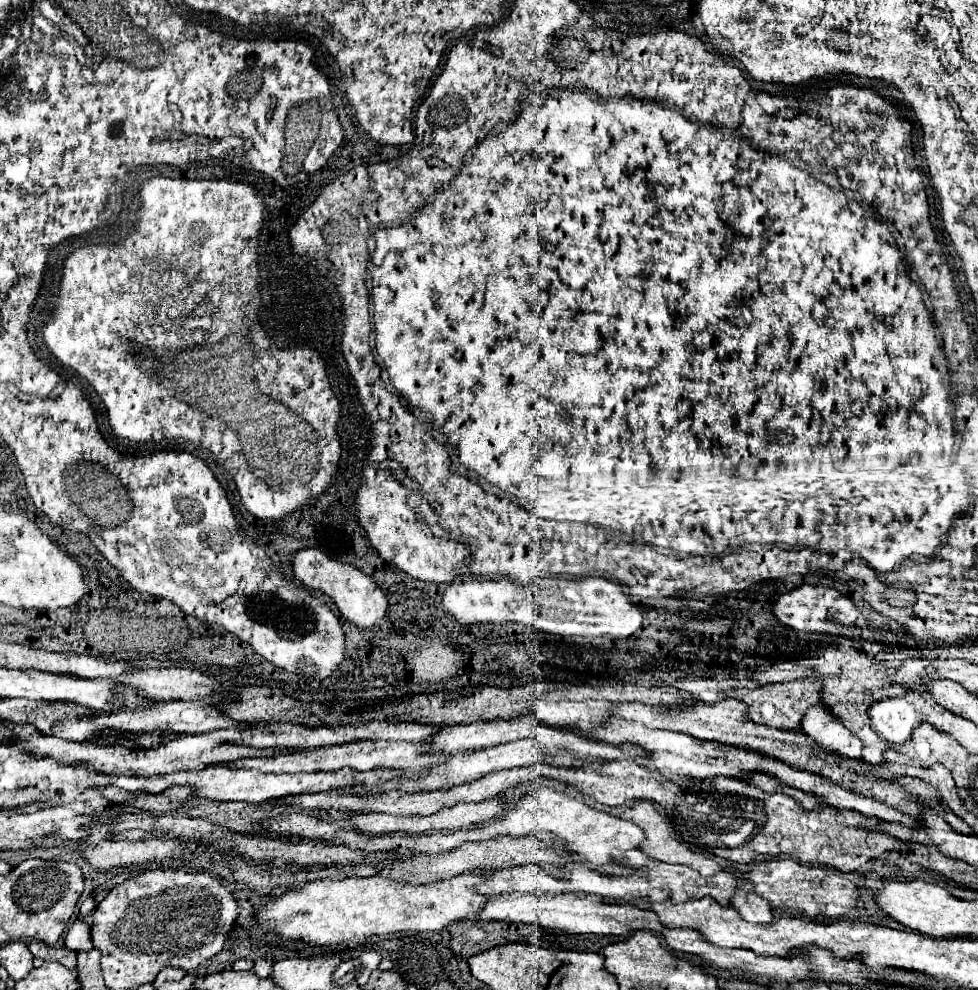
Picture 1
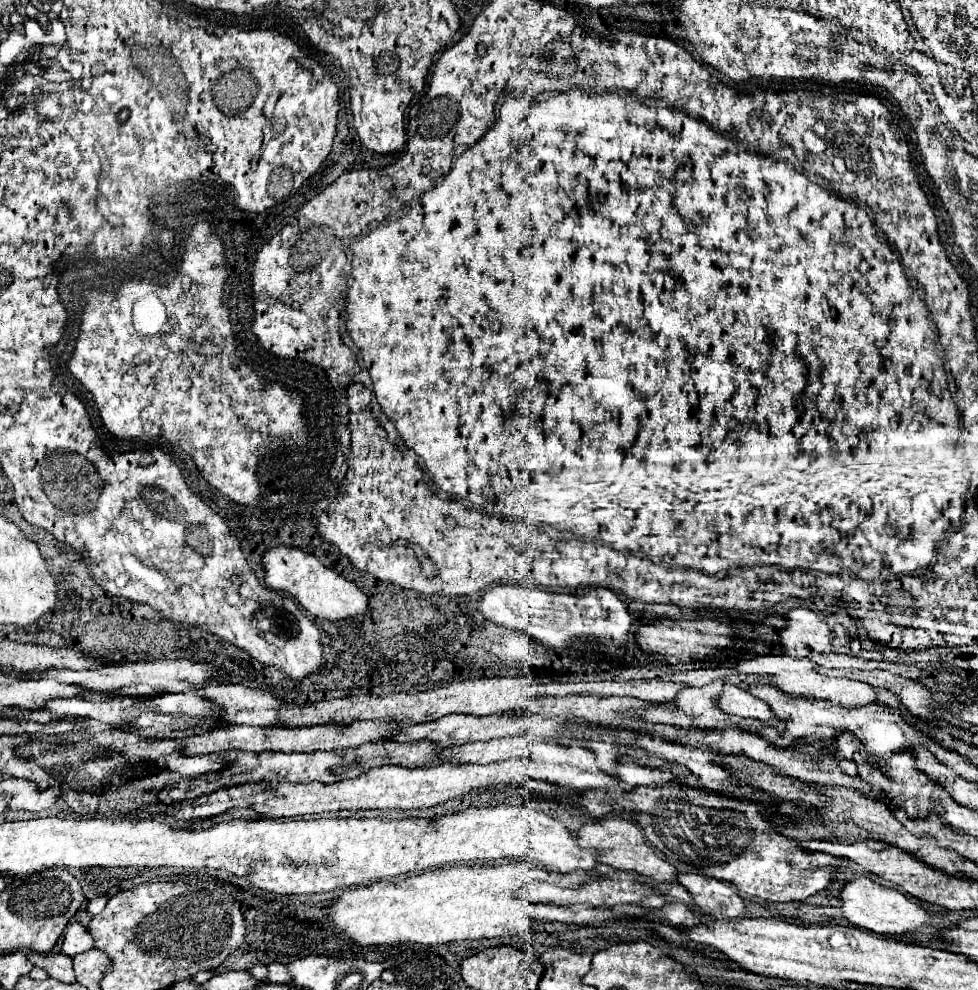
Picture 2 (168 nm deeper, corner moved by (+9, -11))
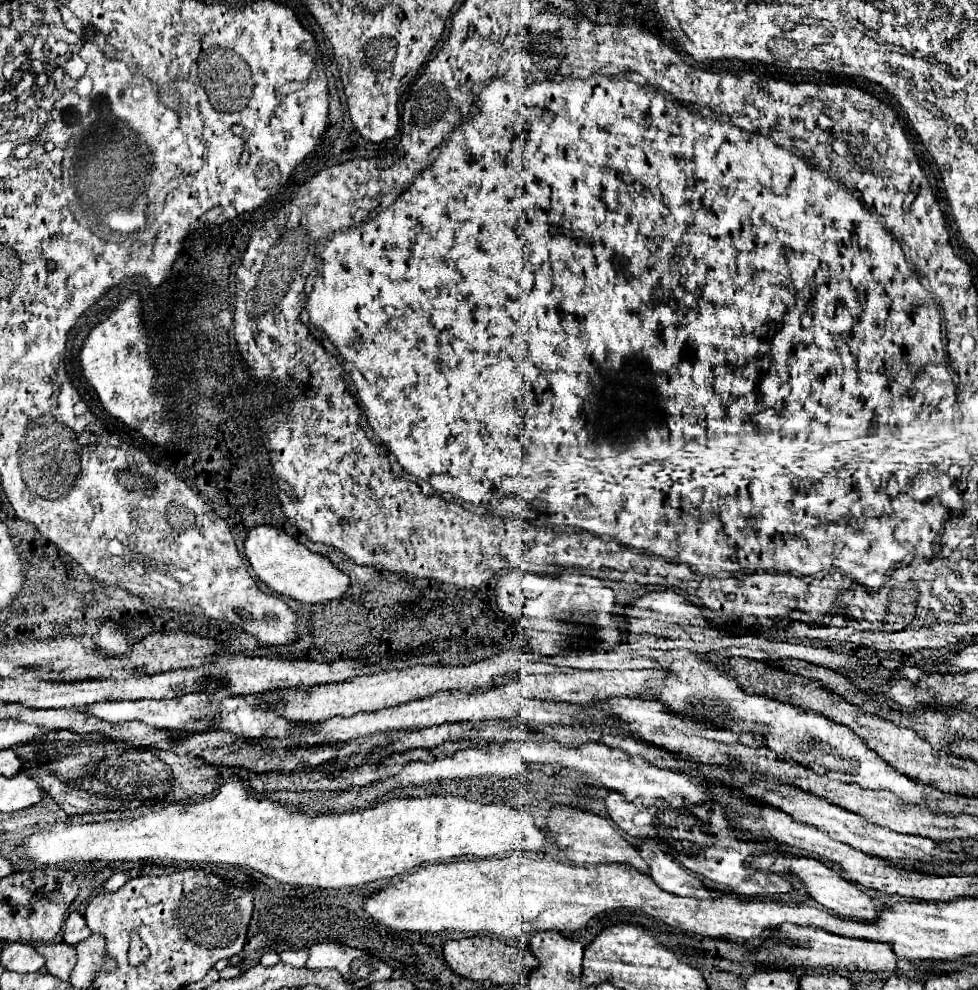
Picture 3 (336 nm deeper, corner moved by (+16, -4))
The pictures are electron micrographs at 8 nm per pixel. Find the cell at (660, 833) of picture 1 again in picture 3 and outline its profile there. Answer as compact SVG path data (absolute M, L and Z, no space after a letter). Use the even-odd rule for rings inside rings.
M552 807L548 811L548 825L546 825L548 833L554 839L554 845L560 847L560 851L566 855L568 861L576 863L576 865L598 865L598 863L626 863L632 865L634 869L638 869L640 873L646 873L648 865L644 865L644 859L640 857L640 853L636 853L636 847L632 847L620 833L618 829L612 825L610 819L586 813L582 809L572 809L572 807Z

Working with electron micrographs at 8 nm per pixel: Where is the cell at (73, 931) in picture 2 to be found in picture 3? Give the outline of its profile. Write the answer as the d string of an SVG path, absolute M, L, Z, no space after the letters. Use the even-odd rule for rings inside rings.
M70 913L70 917L66 919L66 925L64 925L64 941L70 945L76 945L90 935L92 935L92 931L88 929L84 917L80 913Z

